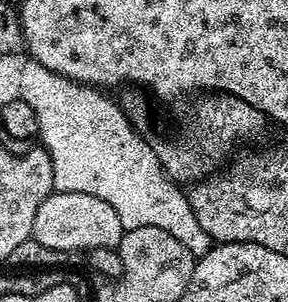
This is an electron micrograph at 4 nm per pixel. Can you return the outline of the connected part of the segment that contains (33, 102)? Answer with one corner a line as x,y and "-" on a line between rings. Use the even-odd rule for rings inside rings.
33,59
26,61
22,85
22,99
36,113
39,138
53,162
55,190
92,193
92,197
108,201
125,230
152,225
172,233
195,257
210,251
212,240
196,221
189,194
166,176
157,153
134,132
135,124
117,102
101,95
106,94
101,90
56,74

